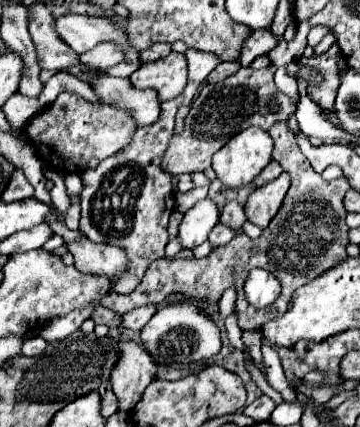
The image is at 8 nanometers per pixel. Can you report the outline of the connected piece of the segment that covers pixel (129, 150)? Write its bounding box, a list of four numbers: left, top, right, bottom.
[80,49,218,295]

